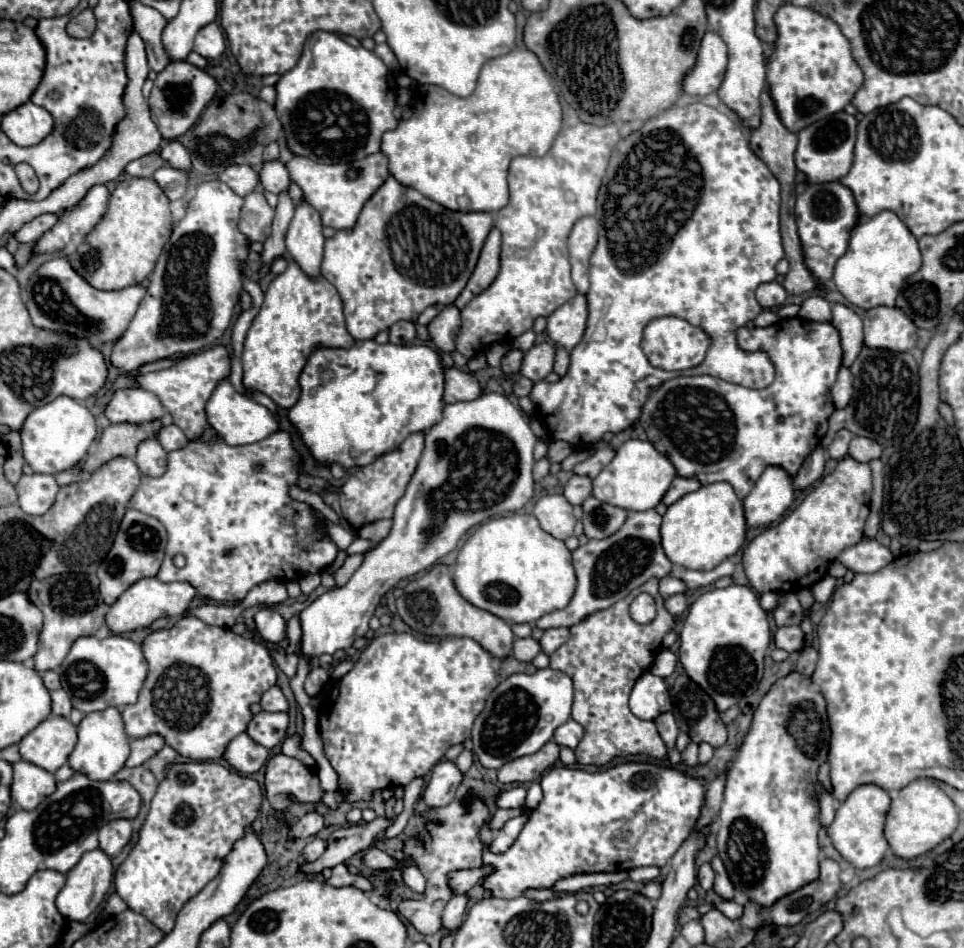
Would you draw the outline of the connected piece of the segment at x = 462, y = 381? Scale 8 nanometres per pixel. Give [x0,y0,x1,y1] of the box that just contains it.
[446,367,482,403]

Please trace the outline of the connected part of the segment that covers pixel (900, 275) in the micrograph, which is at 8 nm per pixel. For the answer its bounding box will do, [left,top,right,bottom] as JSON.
[832,211,922,309]

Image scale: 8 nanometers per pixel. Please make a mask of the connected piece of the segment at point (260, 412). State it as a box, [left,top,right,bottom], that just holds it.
[206,379,278,445]

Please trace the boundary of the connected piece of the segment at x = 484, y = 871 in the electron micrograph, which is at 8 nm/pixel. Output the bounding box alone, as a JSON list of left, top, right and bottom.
[454,865,494,893]

